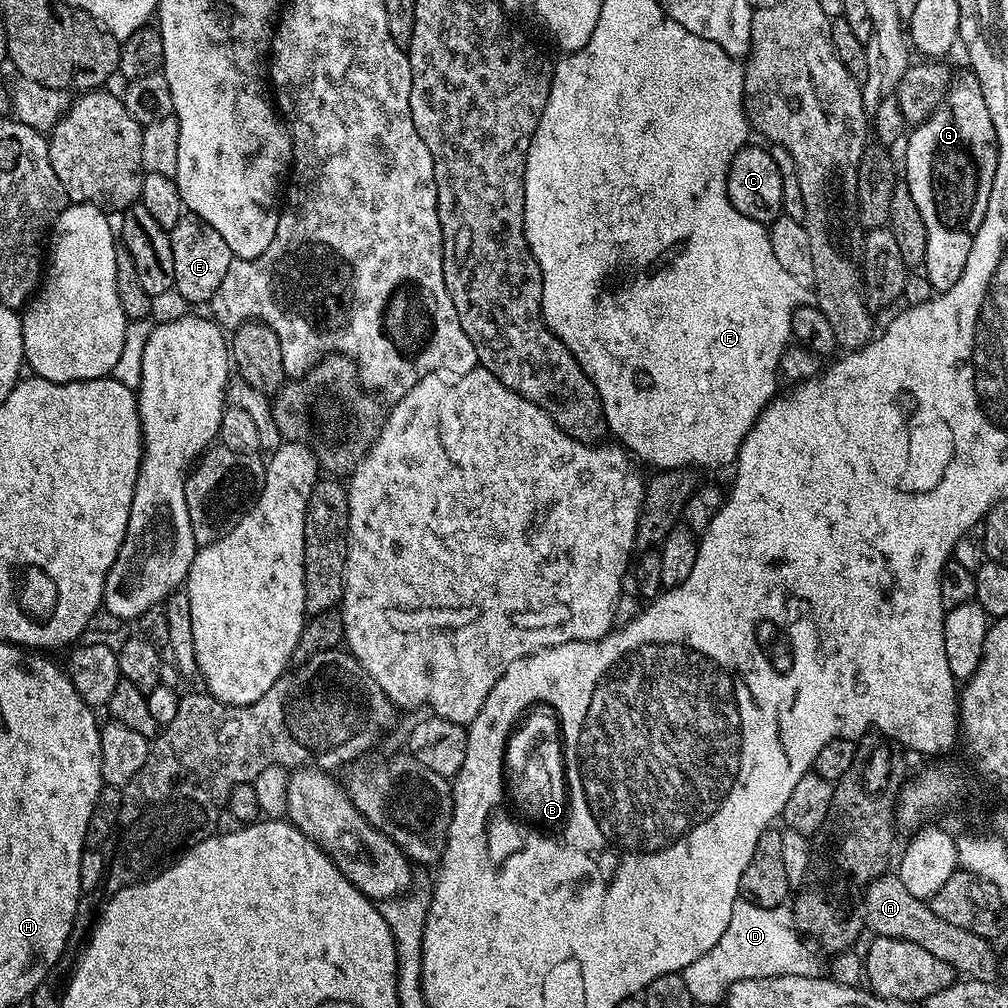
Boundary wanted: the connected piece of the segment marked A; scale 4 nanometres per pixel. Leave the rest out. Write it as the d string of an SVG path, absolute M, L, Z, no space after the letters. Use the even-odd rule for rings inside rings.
M885 874L879 876L871 884L864 888L862 893L862 911L867 931L876 936L885 936L886 938L898 938L906 942L914 942L914 946L922 946L922 950L930 950L930 954L934 954L934 958L942 958L942 962L946 962L961 977L971 978L973 980L986 980L996 982L1001 979L1000 975L1000 959L998 952L994 947L993 941L982 938L978 934L970 934L970 930L962 930L962 926L950 926L950 922L938 918L938 914L934 914L931 903L926 900L914 898L914 894L910 894L910 890L905 886L903 879L899 875Z

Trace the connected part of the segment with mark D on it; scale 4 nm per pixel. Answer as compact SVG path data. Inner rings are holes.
M736 900L731 910L730 923L715 946L706 954L683 969L681 976L695 1003L710 1004L725 997L729 986L734 982L750 978L781 977L782 974L799 974L802 977L816 976L821 973L820 956L806 942L794 921L793 911L785 905L778 907L760 907L749 900Z

